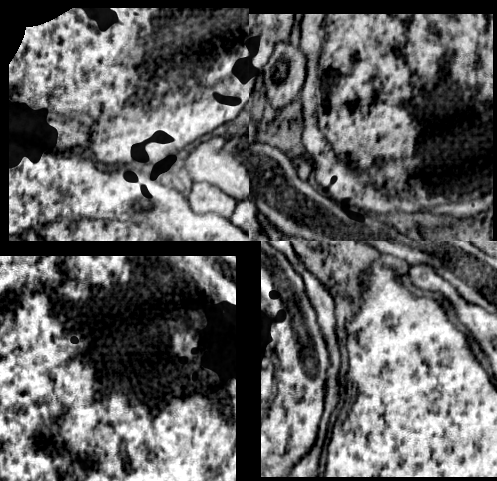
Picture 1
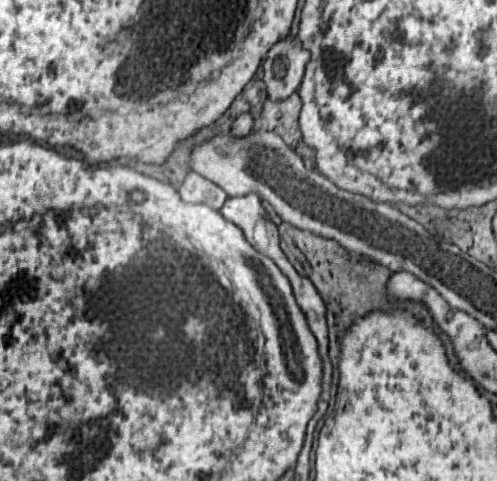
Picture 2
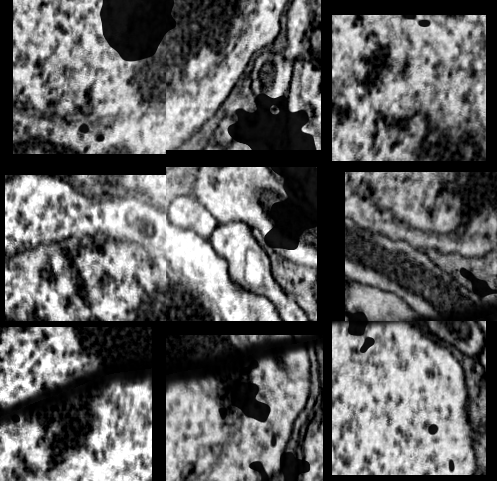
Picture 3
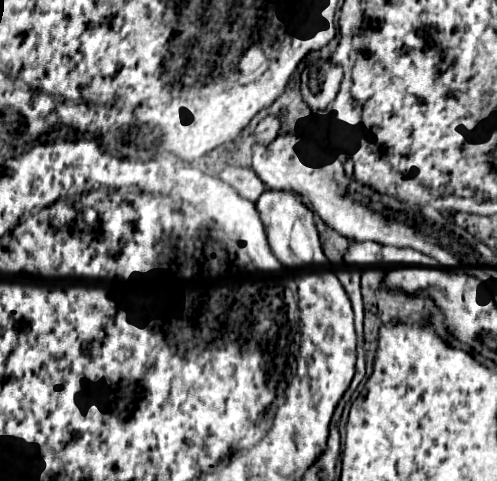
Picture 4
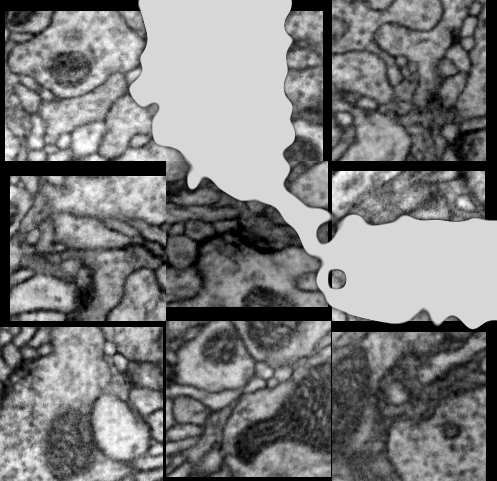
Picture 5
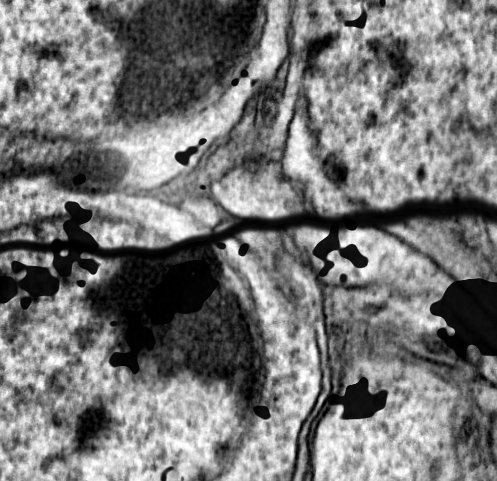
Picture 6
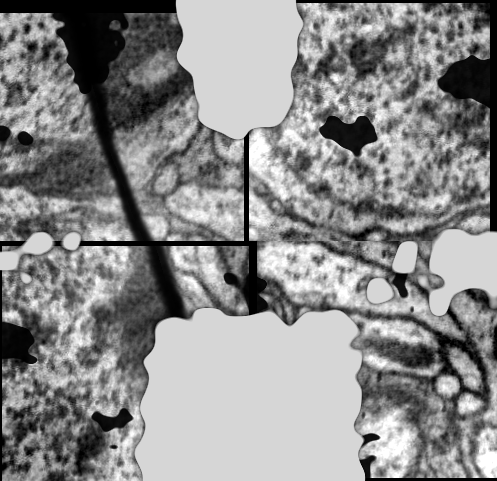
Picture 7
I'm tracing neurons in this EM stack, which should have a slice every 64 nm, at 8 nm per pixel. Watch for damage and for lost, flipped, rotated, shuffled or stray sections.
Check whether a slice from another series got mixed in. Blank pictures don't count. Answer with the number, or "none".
5

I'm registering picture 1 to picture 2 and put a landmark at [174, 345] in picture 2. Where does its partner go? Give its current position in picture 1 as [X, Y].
[161, 360]

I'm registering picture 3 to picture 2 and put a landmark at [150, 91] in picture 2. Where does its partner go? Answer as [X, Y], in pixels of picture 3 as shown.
[164, 91]

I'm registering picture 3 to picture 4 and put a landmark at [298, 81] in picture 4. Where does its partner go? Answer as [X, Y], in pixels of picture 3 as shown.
[246, 87]

